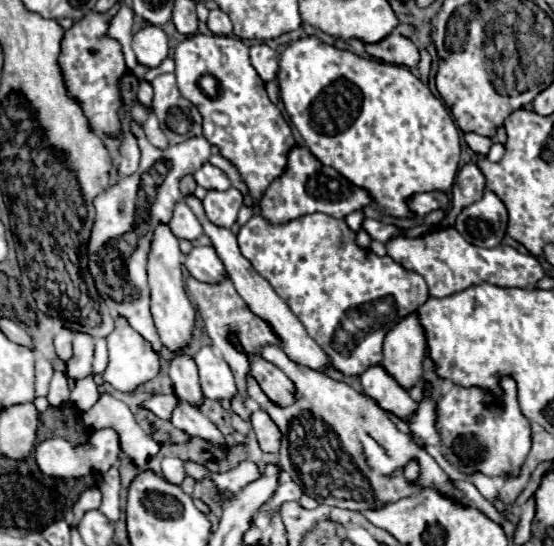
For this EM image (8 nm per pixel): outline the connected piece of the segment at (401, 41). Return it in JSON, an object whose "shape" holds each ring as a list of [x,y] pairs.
{"shape":[[[397,31],[389,33],[389,37],[373,43],[373,45],[363,43],[363,47],[371,57],[375,57],[379,61],[385,61],[385,63],[405,65],[405,67],[411,67],[411,69],[417,67],[417,63],[419,63],[417,47]]]}

